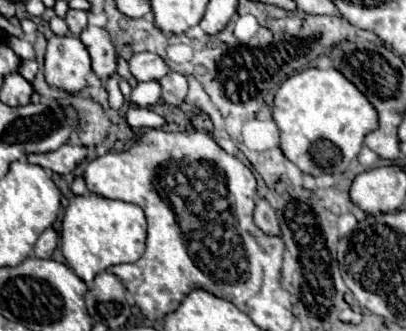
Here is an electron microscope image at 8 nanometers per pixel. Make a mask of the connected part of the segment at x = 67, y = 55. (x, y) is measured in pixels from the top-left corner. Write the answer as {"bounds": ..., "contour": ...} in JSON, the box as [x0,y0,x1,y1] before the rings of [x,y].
{"bounds":[45,37,91,93],"contour":[[[51,37],[45,53],[45,81],[53,89],[79,93],[87,87],[91,57],[77,37]]]}

